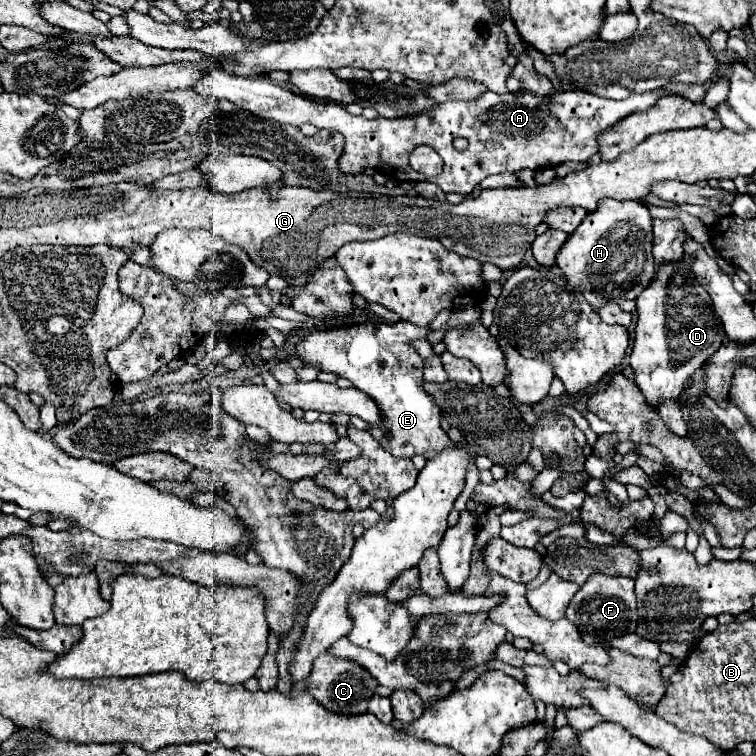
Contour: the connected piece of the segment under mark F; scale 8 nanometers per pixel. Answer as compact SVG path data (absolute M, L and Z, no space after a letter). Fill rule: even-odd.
M591 574L581 590L573 596L565 618L575 624L585 644L609 644L613 638L631 634L635 630L635 594L631 578L609 578L605 574Z

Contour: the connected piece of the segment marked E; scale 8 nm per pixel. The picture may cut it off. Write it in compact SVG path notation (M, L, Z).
M367 320L361 324L341 324L309 330L301 342L297 342L297 360L305 366L315 366L321 372L333 372L347 378L357 390L371 396L381 410L383 422L369 424L371 436L397 458L413 458L415 454L427 460L445 448L449 436L441 430L441 410L423 390L423 360L411 346L411 340L425 338L429 328L419 328L411 322L385 324Z

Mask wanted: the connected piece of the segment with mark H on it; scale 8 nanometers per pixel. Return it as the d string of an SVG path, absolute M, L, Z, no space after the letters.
M605 198L571 236L563 230L547 230L535 238L531 248L535 260L543 266L553 266L557 258L557 266L567 276L569 284L579 288L593 308L599 308L607 302L623 304L625 300L635 300L639 292L643 292L655 274L651 244L653 218L649 208L639 200Z

